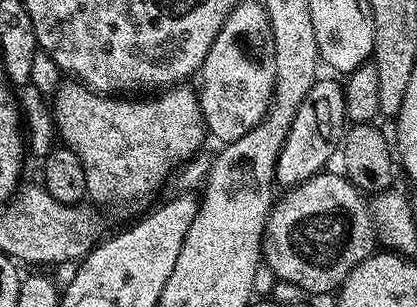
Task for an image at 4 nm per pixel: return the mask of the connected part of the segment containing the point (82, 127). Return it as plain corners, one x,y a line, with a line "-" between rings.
67,79
60,84
59,88
53,94
53,116
54,128
57,130
57,137
66,148
72,149
77,155
77,159
81,159
81,167
85,167
85,183
87,184
87,197
90,198
96,206
103,205
123,205
126,201
135,201
138,197
143,197
146,193
151,193
163,180
172,176
173,170
184,159
190,158
192,155
198,154
199,149
203,145
203,137
205,138
205,126
203,124
203,112
199,106
199,95
194,88
186,89
186,84
180,83
174,87
169,87
158,95
151,95
148,101
135,101
139,99
128,99
123,95
108,95
106,93
97,93
93,89
88,89
82,81

